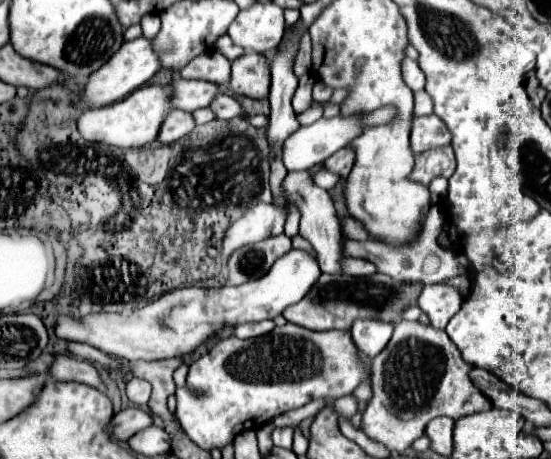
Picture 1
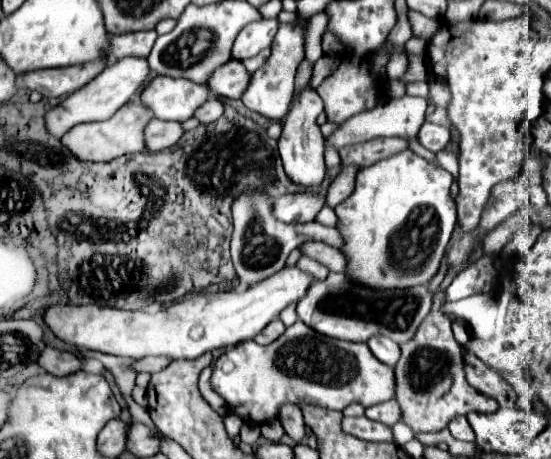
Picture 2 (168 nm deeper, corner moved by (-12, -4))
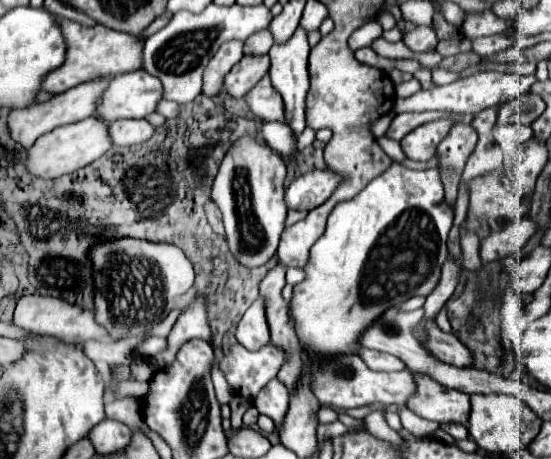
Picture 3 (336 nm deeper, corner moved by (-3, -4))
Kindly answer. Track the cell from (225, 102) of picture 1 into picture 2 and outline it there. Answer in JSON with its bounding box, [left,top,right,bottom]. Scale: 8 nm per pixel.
[194,95,224,123]

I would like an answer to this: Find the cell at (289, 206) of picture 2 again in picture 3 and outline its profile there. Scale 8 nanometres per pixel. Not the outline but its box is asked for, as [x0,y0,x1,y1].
[285,171,339,211]

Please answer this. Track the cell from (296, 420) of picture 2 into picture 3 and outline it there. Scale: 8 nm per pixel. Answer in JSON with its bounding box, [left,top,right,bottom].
[255,379,289,429]

